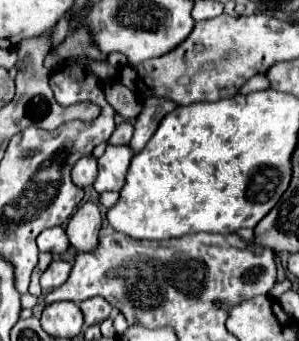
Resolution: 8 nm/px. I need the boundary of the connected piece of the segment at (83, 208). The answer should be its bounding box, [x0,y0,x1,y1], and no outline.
[66,201,102,251]

